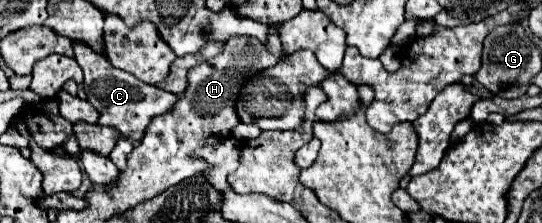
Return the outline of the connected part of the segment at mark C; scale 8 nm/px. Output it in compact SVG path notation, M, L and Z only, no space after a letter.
M73 42L73 52L75 52L77 64L85 72L85 86L83 88L87 92L87 102L91 102L99 112L99 124L117 128L125 138L141 140L151 118L159 116L163 112L169 112L173 108L173 104L177 102L175 94L165 92L157 86L143 84L135 76L115 68L113 64L109 64L109 60L103 54L93 52L93 48L89 48L89 44Z

